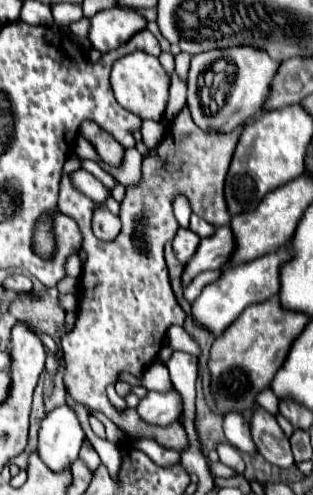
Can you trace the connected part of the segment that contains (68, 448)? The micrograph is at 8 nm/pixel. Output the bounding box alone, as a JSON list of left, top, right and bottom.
[37,405,85,471]

